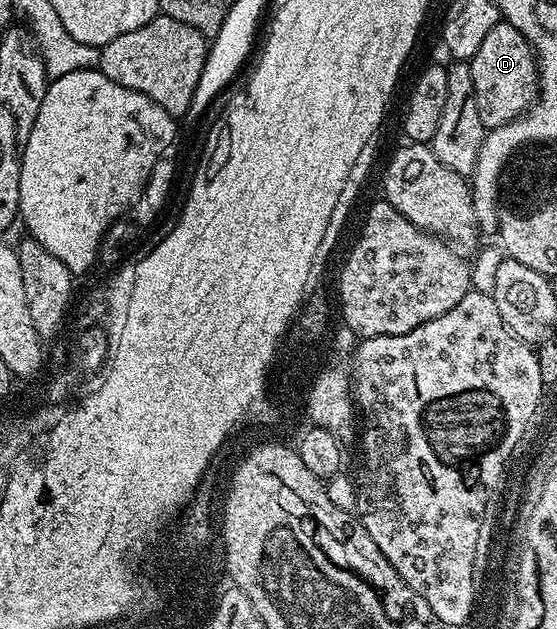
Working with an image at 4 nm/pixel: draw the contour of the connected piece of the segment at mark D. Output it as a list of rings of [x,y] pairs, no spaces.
[[[502,21],[498,25],[494,25],[494,29],[490,29],[490,33],[486,33],[482,45],[478,45],[478,53],[474,53],[470,62],[474,73],[474,101],[478,101],[478,117],[482,117],[485,128],[501,127],[521,118],[536,102],[540,85],[538,56],[533,51],[527,37],[518,29],[514,29],[512,23]]]

